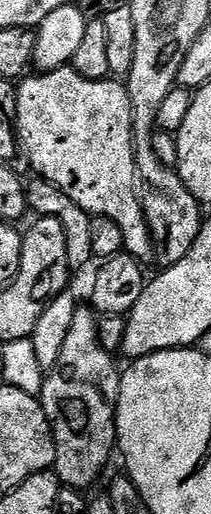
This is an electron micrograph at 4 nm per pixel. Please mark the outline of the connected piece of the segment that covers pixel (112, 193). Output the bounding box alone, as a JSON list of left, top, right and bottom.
[17,65,154,263]

